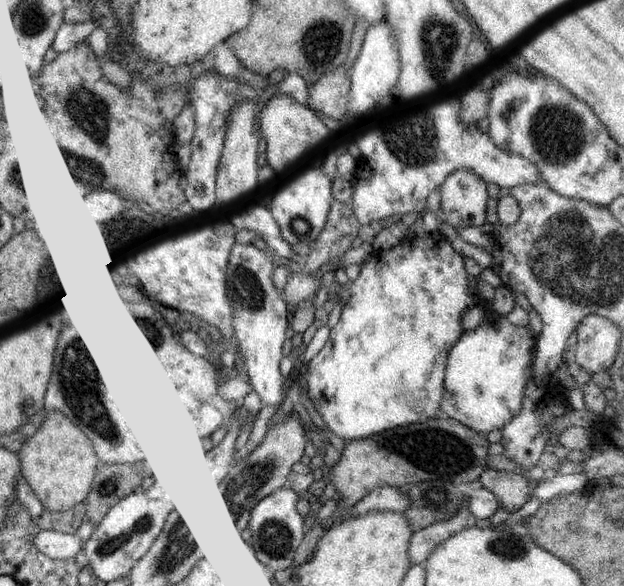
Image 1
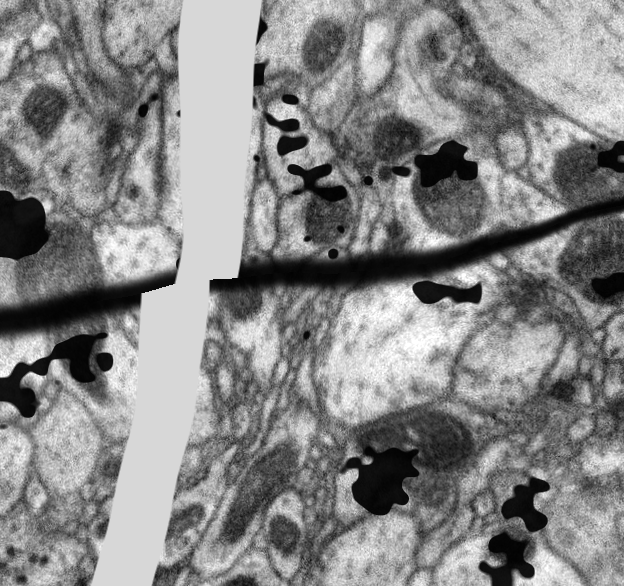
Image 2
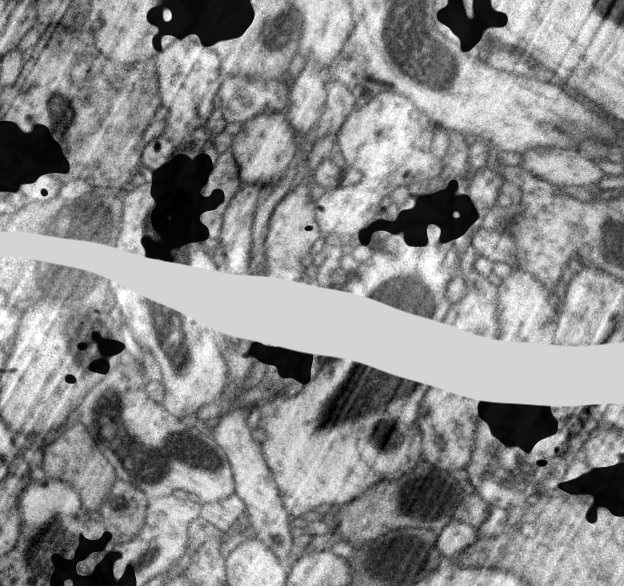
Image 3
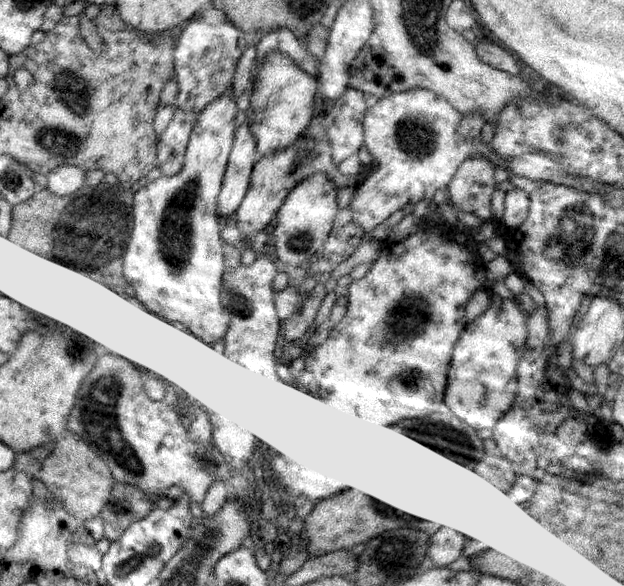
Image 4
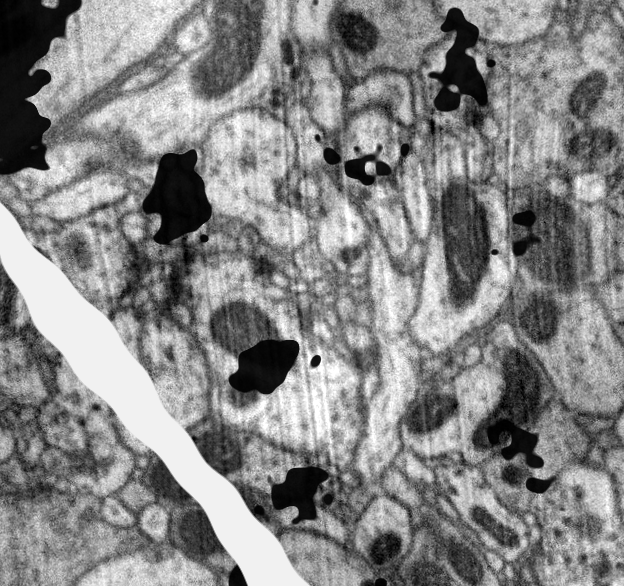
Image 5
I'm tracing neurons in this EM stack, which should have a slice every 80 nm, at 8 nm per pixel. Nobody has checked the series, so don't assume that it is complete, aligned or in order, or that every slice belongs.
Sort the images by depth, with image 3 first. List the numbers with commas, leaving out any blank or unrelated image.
3, 5, 4, 1, 2

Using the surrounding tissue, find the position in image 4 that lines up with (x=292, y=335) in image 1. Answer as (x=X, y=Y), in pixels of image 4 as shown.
(x=286, y=340)

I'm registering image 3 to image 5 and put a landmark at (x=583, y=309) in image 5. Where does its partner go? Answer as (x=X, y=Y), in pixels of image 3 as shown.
(x=44, y=328)

